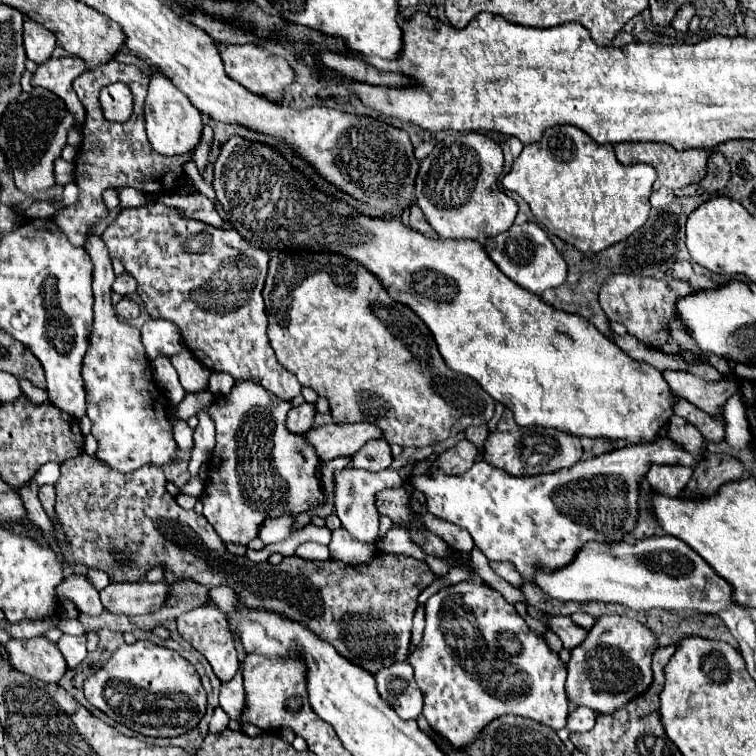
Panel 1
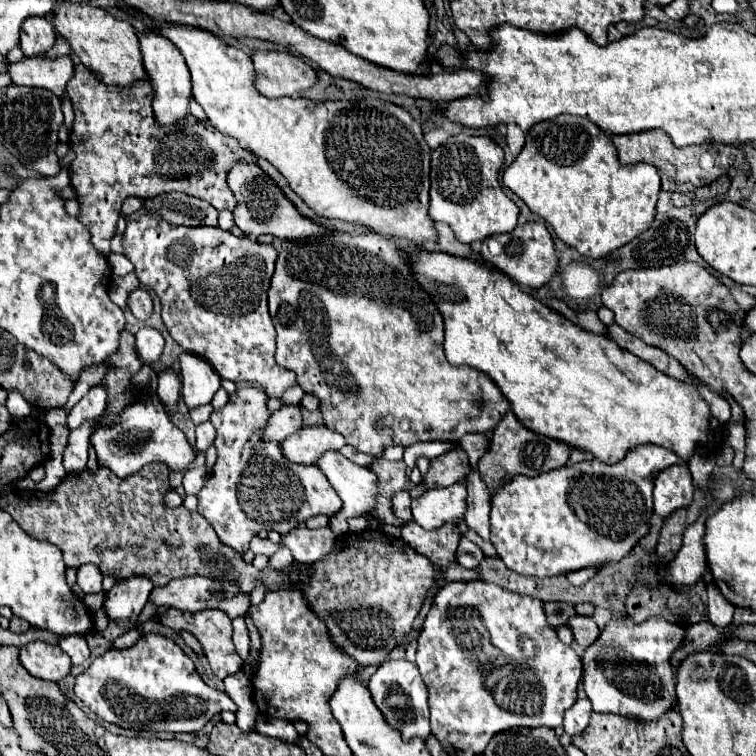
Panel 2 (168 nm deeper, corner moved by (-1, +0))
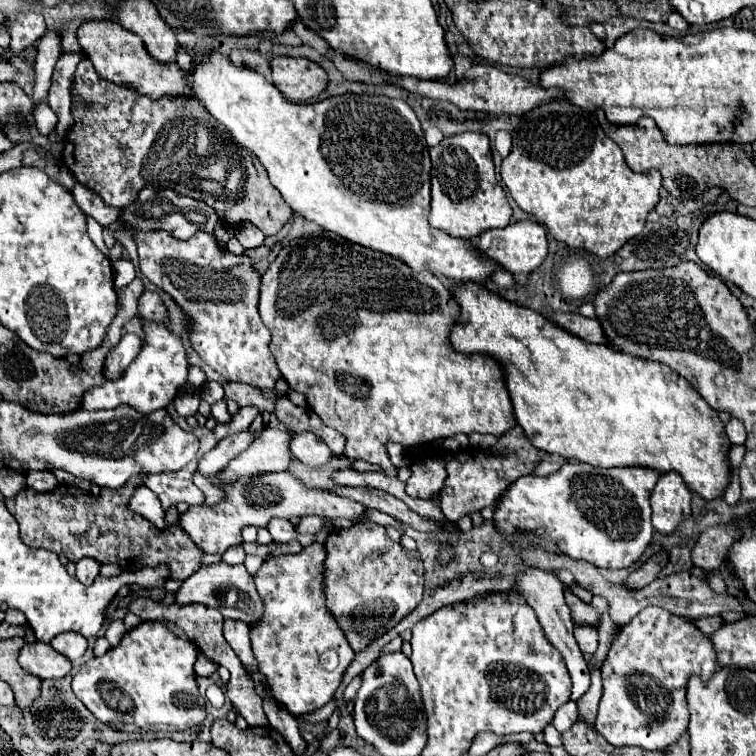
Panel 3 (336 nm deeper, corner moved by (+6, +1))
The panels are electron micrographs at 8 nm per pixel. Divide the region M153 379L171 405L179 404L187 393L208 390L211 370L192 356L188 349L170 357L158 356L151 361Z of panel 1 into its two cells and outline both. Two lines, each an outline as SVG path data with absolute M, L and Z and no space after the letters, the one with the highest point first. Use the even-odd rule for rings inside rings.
M188 349L170 357L170 362L178 373L179 381L184 391L197 393L208 390L207 384L211 370L203 367L203 364L199 363Z
M163 355L156 357L154 361L151 361L151 371L155 383L170 400L171 405L179 404L187 392L182 388L178 373L172 366L170 359Z

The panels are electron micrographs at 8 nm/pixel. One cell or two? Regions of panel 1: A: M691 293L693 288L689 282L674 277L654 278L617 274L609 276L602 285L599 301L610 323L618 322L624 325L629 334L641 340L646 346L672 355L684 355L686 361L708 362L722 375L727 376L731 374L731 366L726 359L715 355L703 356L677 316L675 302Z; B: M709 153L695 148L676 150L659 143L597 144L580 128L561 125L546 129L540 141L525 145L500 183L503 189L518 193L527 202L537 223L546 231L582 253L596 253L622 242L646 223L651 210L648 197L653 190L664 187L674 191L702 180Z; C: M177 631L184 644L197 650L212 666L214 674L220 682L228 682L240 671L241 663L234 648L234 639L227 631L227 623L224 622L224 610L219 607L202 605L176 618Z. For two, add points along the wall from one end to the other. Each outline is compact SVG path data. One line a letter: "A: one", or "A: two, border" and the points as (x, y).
A: one
B: two, border (613, 145), (615, 157), (621, 163), (643, 162), (653, 168), (656, 172), (653, 189)
C: one

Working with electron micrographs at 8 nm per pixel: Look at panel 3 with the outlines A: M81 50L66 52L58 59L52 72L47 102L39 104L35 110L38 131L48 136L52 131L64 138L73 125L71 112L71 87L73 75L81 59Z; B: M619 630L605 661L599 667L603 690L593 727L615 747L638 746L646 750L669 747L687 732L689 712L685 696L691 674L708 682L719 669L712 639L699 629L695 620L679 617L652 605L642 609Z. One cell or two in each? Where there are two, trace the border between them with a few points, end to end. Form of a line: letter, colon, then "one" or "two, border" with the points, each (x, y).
A: two, border (47, 102), (57, 116), (55, 130)
B: one

